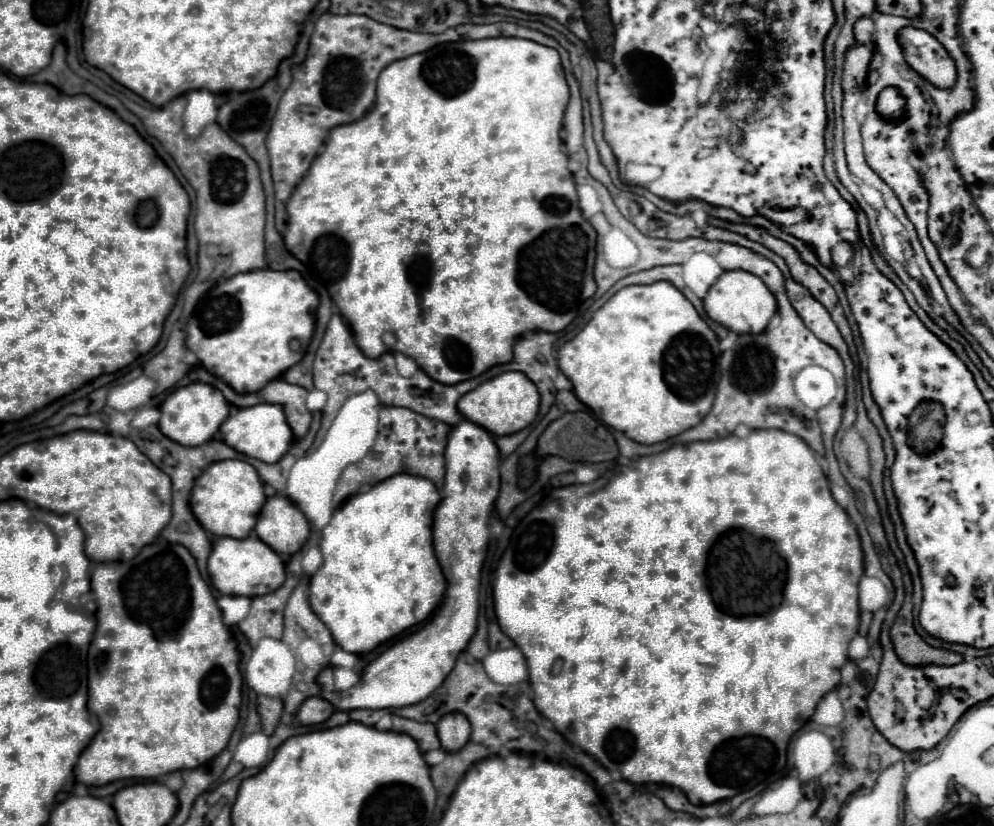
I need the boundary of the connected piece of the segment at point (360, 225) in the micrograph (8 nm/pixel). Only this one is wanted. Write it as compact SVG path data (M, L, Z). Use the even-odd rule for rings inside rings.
M490 37L490 39L470 39L470 41L454 41L454 43L442 43L436 45L424 53L416 53L410 55L406 59L398 59L394 63L390 63L388 67L382 69L380 77L378 77L378 85L376 85L376 101L372 105L372 109L358 121L346 123L346 125L338 125L330 129L328 141L324 151L314 159L314 163L308 169L308 175L304 177L300 189L296 187L294 195L288 199L286 203L286 211L288 211L288 229L284 235L284 243L288 247L288 251L292 251L300 261L304 261L312 273L318 273L322 283L326 285L330 297L336 301L340 313L346 317L346 321L350 323L350 329L354 331L356 343L358 347L362 347L364 355L370 355L374 359L374 355L382 355L386 351L390 353L404 353L408 357L412 357L420 369L424 369L434 381L446 383L446 385L454 385L466 379L472 379L480 373L484 373L488 367L498 365L498 363L508 363L512 361L512 345L516 341L516 337L520 337L524 331L562 331L578 313L578 307L590 299L596 293L596 283L594 283L594 261L596 261L596 231L590 225L588 219L582 217L582 211L578 207L578 195L576 195L576 183L574 183L574 175L568 169L568 155L564 151L564 143L560 139L560 129L562 129L562 119L564 119L564 111L570 99L570 89L564 77L564 69L560 63L560 55L556 49L540 45L536 41L530 39L518 39L518 37Z

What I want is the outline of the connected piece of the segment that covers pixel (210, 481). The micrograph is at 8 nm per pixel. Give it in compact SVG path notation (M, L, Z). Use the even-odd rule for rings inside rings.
M242 459L216 461L196 479L192 489L190 507L202 527L214 535L230 535L234 539L244 539L256 525L258 511L266 501L262 481L256 469Z

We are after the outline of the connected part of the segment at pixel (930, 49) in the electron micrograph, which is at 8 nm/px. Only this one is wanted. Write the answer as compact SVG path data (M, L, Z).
M904 27L898 31L898 43L906 63L924 79L938 83L938 87L950 87L954 83L954 61L934 35L924 29Z

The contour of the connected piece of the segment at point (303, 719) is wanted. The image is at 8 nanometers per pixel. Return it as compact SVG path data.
M310 697L300 705L300 709L296 713L296 719L302 725L318 725L318 723L326 721L332 713L334 713L334 707L326 699Z

